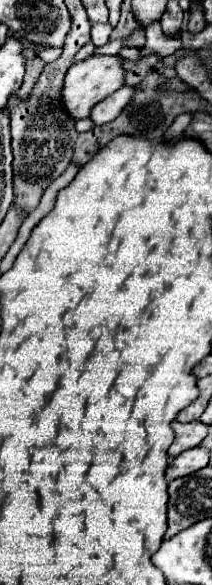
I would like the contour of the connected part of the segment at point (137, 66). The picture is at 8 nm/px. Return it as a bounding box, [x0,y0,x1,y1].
[123,53,157,85]

